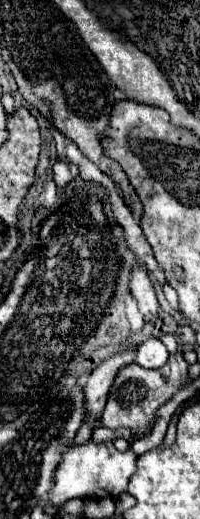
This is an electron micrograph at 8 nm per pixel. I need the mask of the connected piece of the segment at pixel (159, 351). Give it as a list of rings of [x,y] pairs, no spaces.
[[[149,337],[147,341],[143,341],[139,347],[137,347],[137,363],[145,369],[159,369],[161,365],[165,365],[169,353],[165,349],[165,345],[155,339],[155,337]]]

